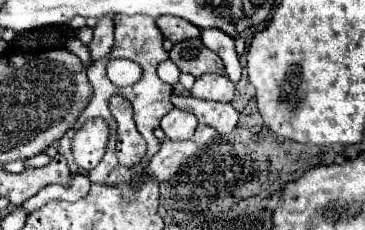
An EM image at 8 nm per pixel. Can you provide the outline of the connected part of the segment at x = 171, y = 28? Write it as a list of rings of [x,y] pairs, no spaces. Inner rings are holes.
[[[161,16],[157,19],[157,27],[163,31],[163,35],[167,39],[171,39],[173,43],[185,41],[185,39],[193,39],[199,37],[201,29],[195,29],[195,25],[191,25],[189,21],[183,21],[179,17],[174,16]]]

